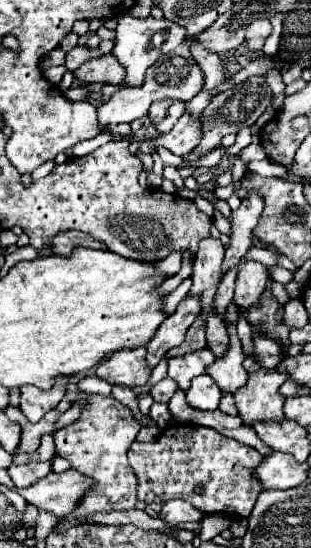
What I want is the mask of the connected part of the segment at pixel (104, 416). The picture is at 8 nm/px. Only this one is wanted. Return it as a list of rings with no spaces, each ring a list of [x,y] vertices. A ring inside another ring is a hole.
[[[64,376],[66,378],[66,398],[76,404],[76,398],[84,398],[84,406],[80,412],[80,418],[74,424],[68,424],[66,428],[60,428],[54,432],[56,440],[56,454],[66,458],[74,470],[78,470],[84,476],[90,476],[94,482],[92,488],[86,490],[86,494],[80,498],[80,504],[76,504],[74,512],[66,518],[60,518],[56,522],[54,532],[68,532],[70,528],[82,526],[86,518],[94,512],[112,512],[112,510],[130,510],[136,506],[136,476],[128,464],[126,452],[140,432],[140,422],[134,418],[130,408],[120,404],[112,396],[100,396],[100,394],[84,394],[78,388],[78,376]]]

